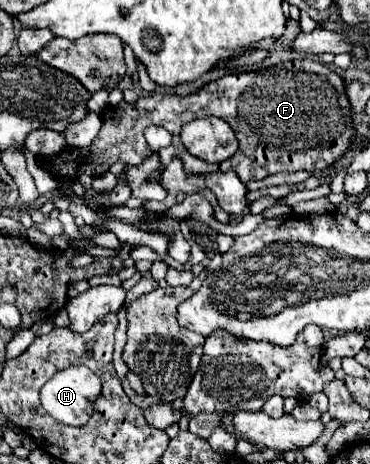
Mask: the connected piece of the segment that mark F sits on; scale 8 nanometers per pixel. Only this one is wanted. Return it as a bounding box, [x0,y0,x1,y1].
[40,57,354,183]

